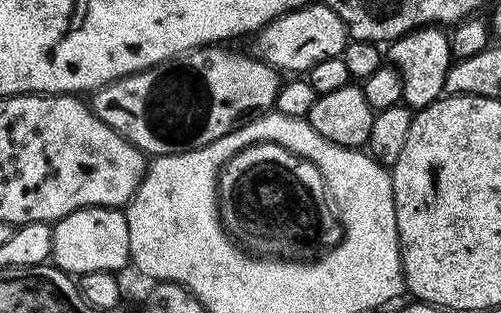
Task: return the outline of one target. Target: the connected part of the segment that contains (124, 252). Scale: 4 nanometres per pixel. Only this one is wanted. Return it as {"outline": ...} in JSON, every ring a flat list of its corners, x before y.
{"outline":[[92,206,71,212,53,226,52,265,65,274,80,276,87,272,121,272,130,265,129,233,125,210,115,206]]}

